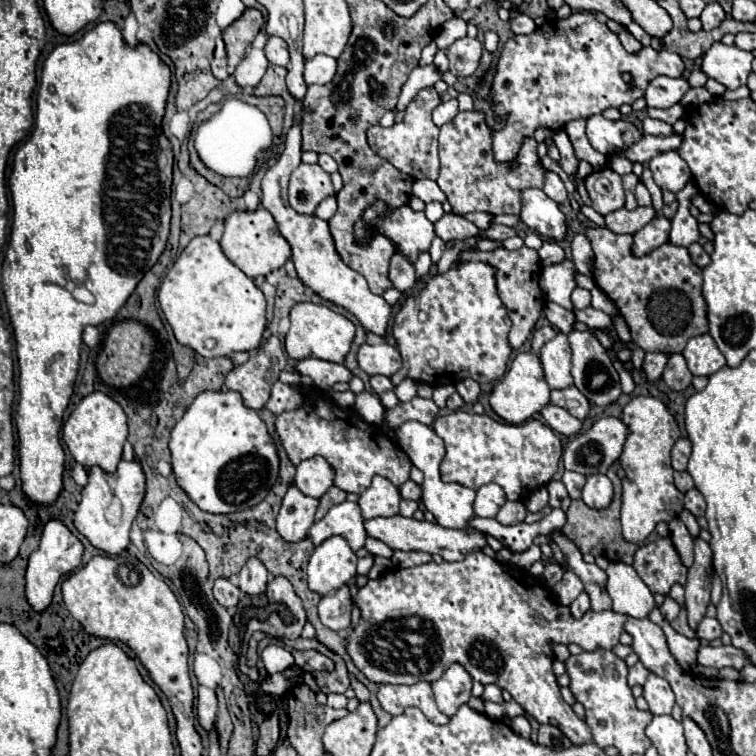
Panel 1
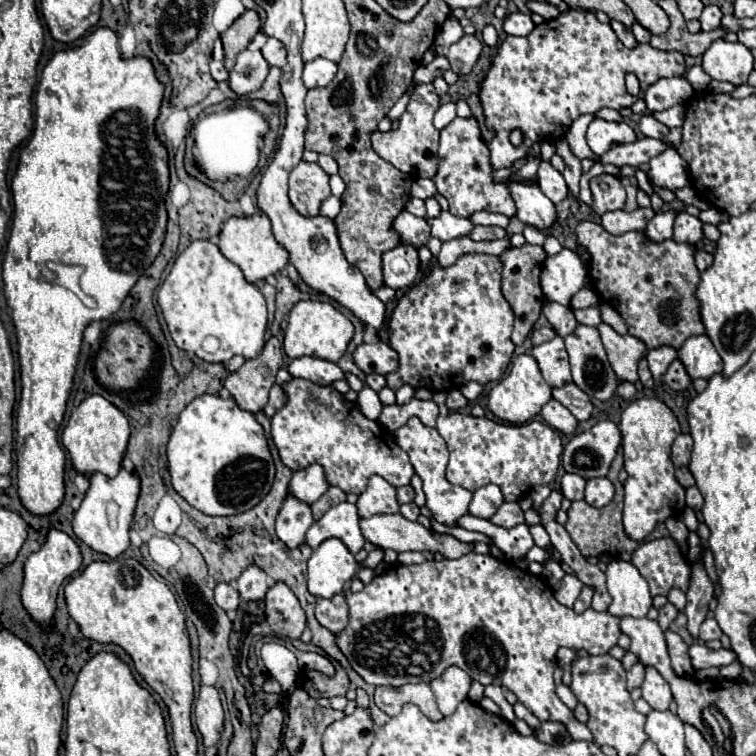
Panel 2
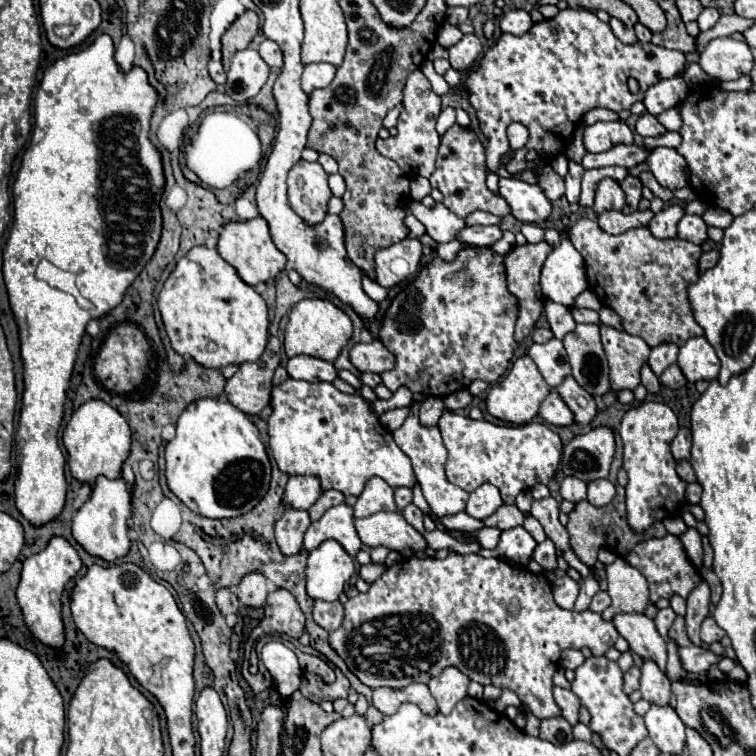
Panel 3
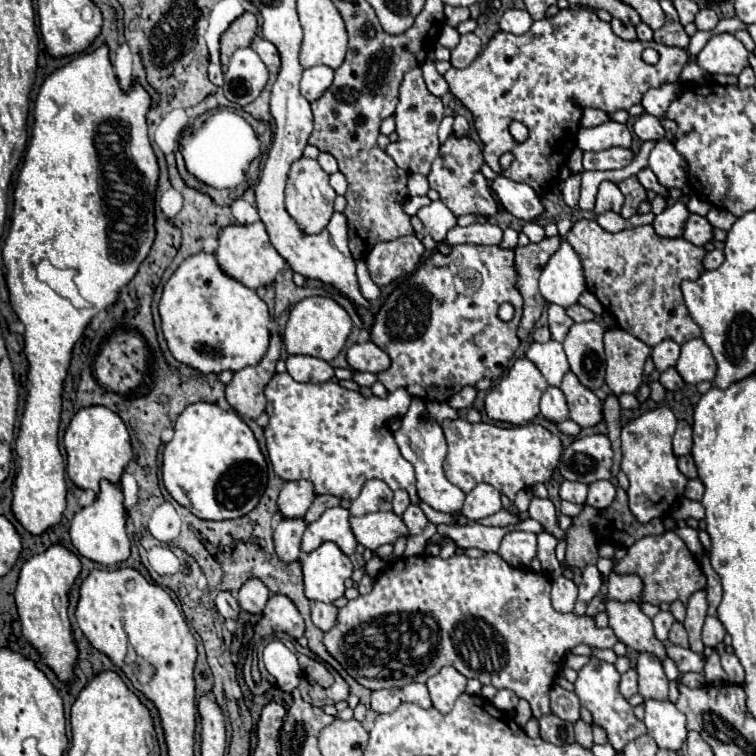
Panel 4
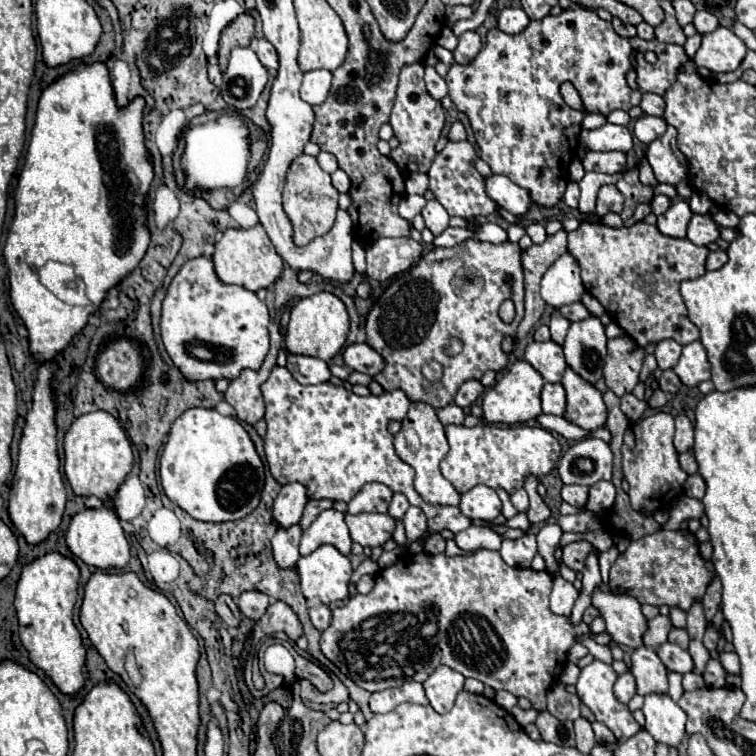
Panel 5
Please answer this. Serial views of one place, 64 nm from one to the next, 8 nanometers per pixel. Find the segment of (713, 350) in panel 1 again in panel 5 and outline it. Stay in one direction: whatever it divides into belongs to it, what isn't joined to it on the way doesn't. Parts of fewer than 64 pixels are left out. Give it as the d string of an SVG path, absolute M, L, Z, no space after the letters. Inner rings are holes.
M700 340L682 348L682 356L674 366L674 372L686 386L698 386L704 380L710 380L710 362Z

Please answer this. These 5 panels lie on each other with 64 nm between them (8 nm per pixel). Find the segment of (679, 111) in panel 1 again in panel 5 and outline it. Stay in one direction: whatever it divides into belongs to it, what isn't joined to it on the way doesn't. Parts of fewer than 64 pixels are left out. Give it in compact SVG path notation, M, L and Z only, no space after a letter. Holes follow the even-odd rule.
M668 126L664 136L656 138L648 150L646 158L656 174L656 180L662 184L680 184L688 172L686 156L676 148L676 128Z

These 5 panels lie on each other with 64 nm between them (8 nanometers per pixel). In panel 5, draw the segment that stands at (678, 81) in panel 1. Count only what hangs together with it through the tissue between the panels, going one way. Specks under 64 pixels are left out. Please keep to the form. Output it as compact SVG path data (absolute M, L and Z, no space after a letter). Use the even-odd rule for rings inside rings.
M646 92L642 96L642 102L640 102L642 110L646 114L652 114L652 116L662 116L664 114L664 108L666 108L666 102L660 94L654 94L654 92Z

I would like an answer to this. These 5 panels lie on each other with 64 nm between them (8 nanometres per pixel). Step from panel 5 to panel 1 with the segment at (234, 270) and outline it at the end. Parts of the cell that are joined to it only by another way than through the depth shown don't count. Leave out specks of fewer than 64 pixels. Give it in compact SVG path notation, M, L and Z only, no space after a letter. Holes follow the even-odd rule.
M258 208L254 212L248 210L236 210L226 218L226 230L220 240L220 246L230 262L234 262L246 276L266 276L272 270L278 270L284 266L284 262L290 258L290 246L282 238L282 234L276 228L276 222L272 214L264 208Z

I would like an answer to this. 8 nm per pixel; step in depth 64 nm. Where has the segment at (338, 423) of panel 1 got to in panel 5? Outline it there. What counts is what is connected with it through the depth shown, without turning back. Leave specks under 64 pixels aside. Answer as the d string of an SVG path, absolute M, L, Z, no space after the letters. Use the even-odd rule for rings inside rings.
M274 368L266 384L262 384L262 394L266 400L266 436L264 436L264 448L266 448L266 460L270 466L272 476L280 484L290 484L290 482L300 482L308 488L308 498L320 500L320 498L330 498L330 500L344 500L350 502L364 484L368 482L382 482L386 484L392 492L402 492L406 494L408 502L412 506L418 506L426 512L428 516L428 530L430 532L460 532L470 526L470 520L454 506L432 506L426 504L418 492L414 490L412 478L414 478L414 468L410 464L402 462L394 450L394 436L388 432L388 422L390 420L402 420L408 412L410 400L402 390L392 390L384 392L382 396L356 396L354 392L346 390L344 386L334 386L332 382L322 382L316 386L302 386L298 384L292 374L286 368Z

